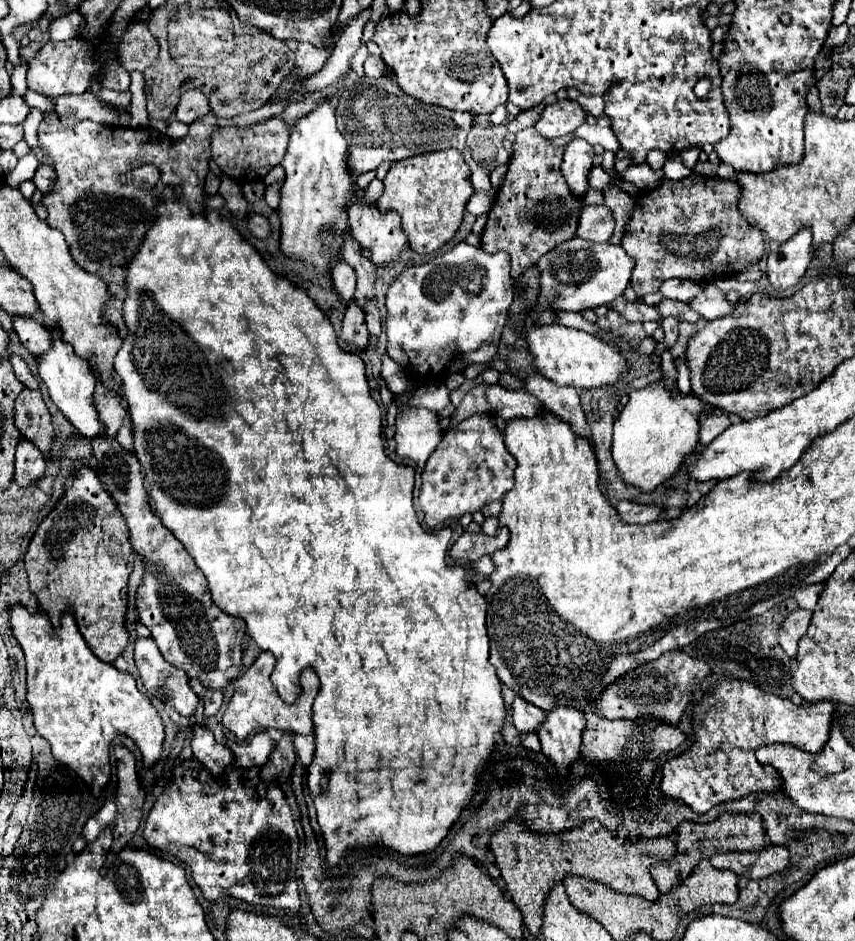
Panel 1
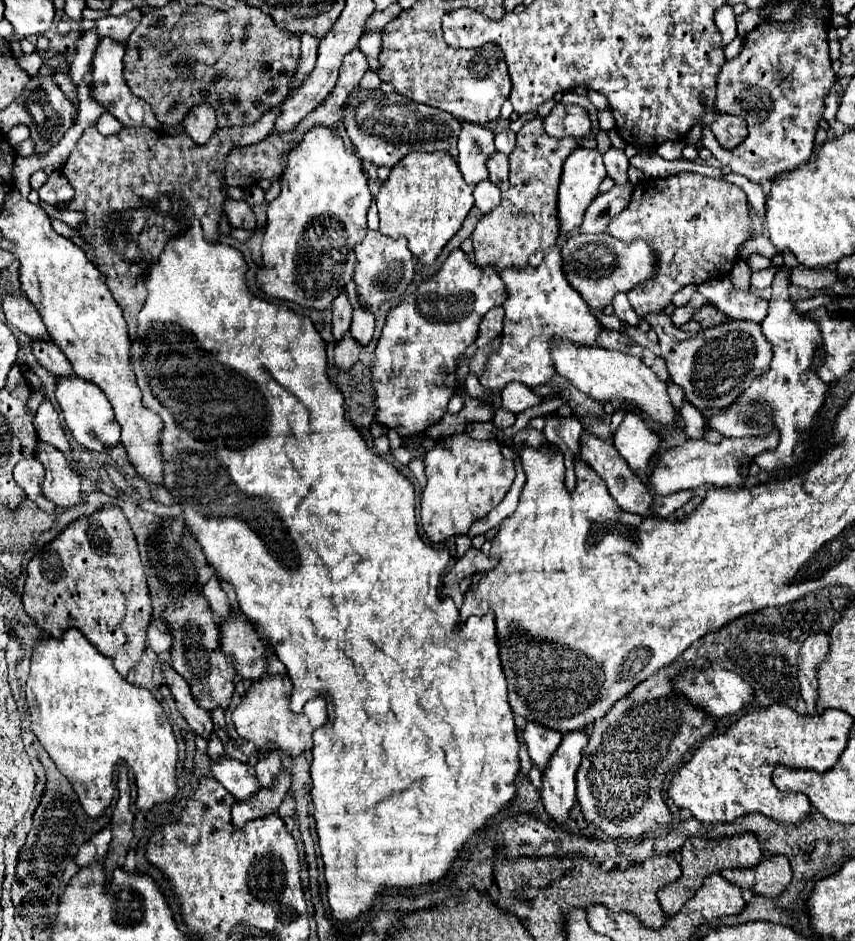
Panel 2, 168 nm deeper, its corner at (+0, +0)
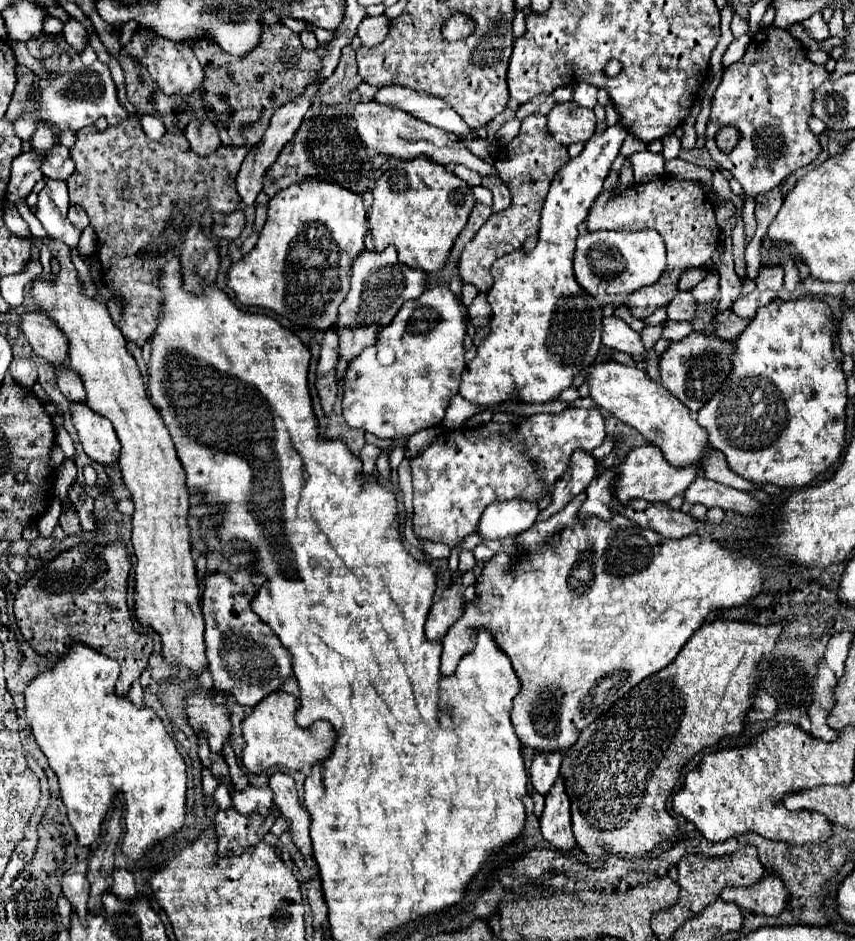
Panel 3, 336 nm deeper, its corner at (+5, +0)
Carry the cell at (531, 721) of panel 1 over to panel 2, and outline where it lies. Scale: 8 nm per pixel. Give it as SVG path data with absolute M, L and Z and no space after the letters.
M526 721L524 727L524 741L528 745L528 753L532 761L544 771L546 763L552 755L552 751L558 747L562 733L556 729L548 729L544 725L538 725L534 721Z

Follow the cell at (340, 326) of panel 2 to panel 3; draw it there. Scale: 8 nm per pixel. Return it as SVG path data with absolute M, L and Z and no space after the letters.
M331 329L325 333L323 343L321 343L321 357L317 363L317 375L327 375L329 371L335 369L339 361L339 343L337 343L337 333Z

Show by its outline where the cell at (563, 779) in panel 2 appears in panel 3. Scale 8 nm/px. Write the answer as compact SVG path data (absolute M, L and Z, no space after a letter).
M561 777L553 785L553 791L549 791L549 795L545 797L545 809L543 809L543 817L541 817L541 833L559 851L571 853L577 847L573 831L571 831L569 799L565 795Z

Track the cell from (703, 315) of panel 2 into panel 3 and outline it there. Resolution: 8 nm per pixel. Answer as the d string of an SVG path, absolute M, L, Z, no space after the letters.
M723 311L721 315L717 315L719 319L719 327L717 327L717 335L725 341L735 341L743 331L745 327L749 325L751 319L745 319L745 317L739 317L735 311Z

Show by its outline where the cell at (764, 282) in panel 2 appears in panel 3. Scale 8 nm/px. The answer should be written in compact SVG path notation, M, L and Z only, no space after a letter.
M761 267L761 273L757 277L757 289L775 289L779 291L783 285L783 269L781 267Z

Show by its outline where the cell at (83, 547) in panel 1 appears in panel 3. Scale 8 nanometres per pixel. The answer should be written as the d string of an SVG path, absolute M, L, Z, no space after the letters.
M79 545L53 559L45 569L37 571L15 597L15 619L25 641L39 655L65 655L71 645L83 643L93 651L115 659L121 665L115 693L127 697L131 683L147 669L153 651L153 639L145 633L137 635L127 607L129 553L125 545L107 547Z

